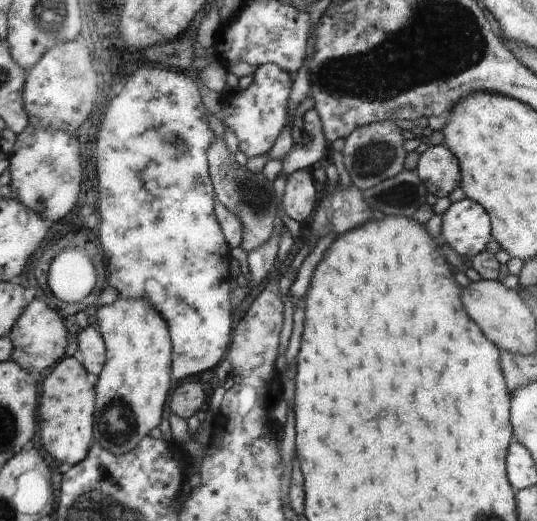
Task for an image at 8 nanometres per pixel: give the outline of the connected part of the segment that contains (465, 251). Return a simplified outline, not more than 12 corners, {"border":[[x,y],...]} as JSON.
{"border":[[452,202],[442,215],[446,246],[464,259],[490,242],[485,208]]}

